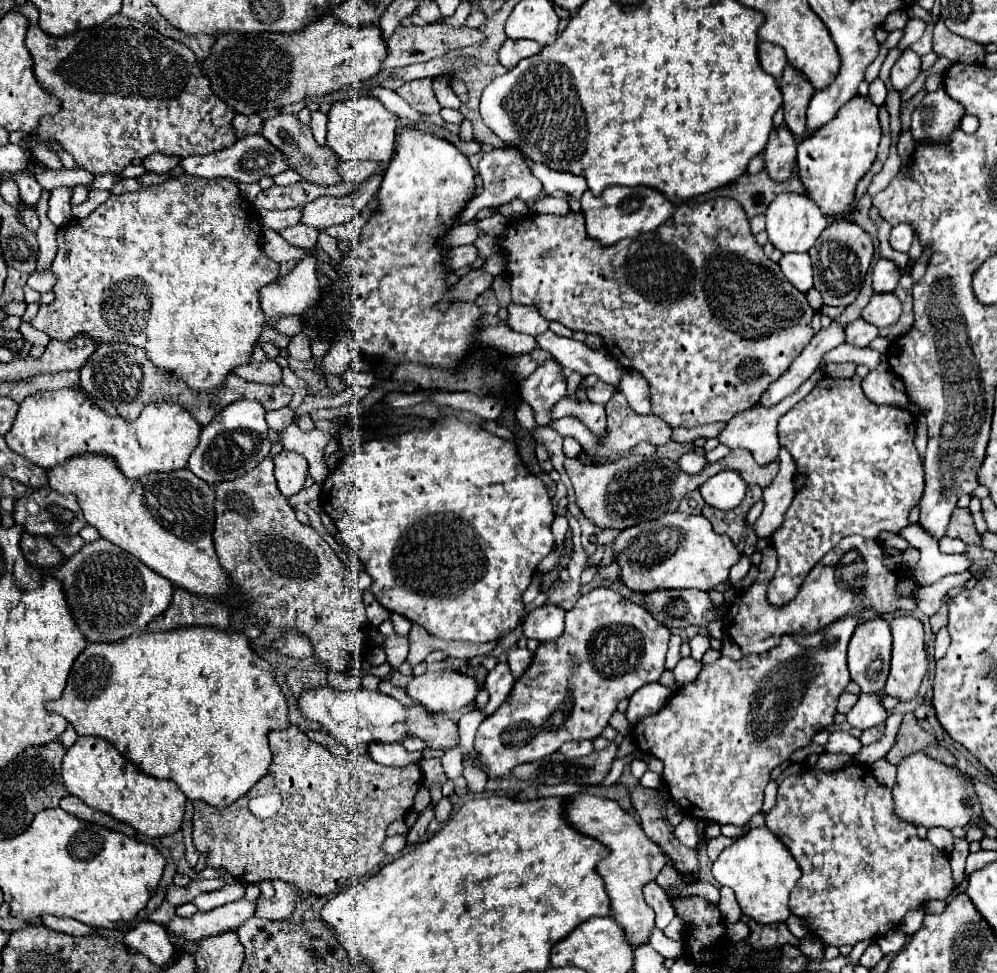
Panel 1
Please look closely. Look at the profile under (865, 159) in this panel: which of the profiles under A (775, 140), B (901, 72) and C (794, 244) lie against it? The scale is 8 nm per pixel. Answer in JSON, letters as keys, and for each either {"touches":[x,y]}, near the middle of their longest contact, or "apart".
{"A":{"touches":[796,154]},"B":"apart","C":{"touches":[818,206]}}

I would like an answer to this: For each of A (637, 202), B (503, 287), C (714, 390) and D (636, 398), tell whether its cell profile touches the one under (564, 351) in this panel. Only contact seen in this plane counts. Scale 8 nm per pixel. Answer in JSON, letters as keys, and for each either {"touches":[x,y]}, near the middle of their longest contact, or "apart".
{"A":"apart","B":"apart","C":{"touches":[614,357]},"D":{"touches":[620,378]}}

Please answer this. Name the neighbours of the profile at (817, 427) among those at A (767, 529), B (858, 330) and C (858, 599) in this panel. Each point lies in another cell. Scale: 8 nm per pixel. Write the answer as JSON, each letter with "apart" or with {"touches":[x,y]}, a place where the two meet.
{"A":{"touches":[784,515]},"B":"apart","C":{"touches":[807,571]}}

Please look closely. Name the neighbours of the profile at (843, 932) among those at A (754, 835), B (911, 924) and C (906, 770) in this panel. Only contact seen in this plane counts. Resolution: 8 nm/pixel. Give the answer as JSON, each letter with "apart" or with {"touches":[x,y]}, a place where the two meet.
{"A":{"touches":[792,857]},"B":{"touches":[906,913]},"C":{"touches":[897,813]}}

